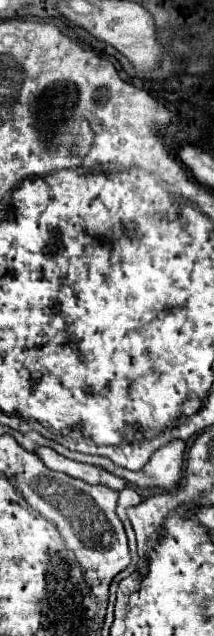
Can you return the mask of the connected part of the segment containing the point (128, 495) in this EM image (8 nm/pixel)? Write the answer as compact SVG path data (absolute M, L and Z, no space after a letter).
M127 487L127 489L123 489L123 491L119 491L119 503L117 503L117 515L119 515L119 519L123 521L123 525L125 525L125 531L127 531L127 537L129 537L129 549L131 549L131 555L133 555L133 561L137 561L139 557L137 557L137 545L135 545L135 533L133 533L133 527L131 527L131 521L129 521L129 517L127 517L127 509L129 507L133 507L133 505L139 505L141 503L141 497L131 489L131 487Z

